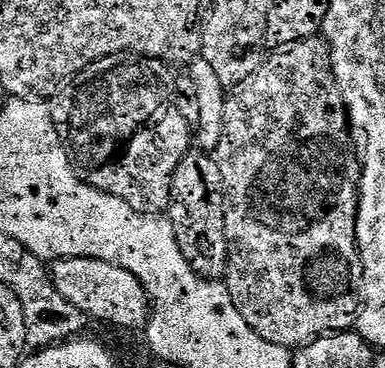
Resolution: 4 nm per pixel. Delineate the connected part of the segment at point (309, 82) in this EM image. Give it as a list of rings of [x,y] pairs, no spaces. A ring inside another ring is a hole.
[[[319,36],[300,40],[296,44],[277,47],[274,54],[265,59],[257,72],[244,80],[227,97],[224,104],[224,132],[220,132],[220,144],[212,151],[212,156],[220,168],[220,180],[226,196],[226,215],[224,228],[228,240],[228,260],[224,283],[225,293],[232,304],[239,309],[248,322],[266,341],[287,348],[299,348],[314,339],[349,331],[358,321],[360,305],[360,263],[358,260],[358,241],[356,240],[356,220],[358,219],[358,183],[356,174],[350,171],[350,138],[352,131],[350,119],[346,117],[346,105],[340,96],[336,76],[330,59],[330,44]]]

